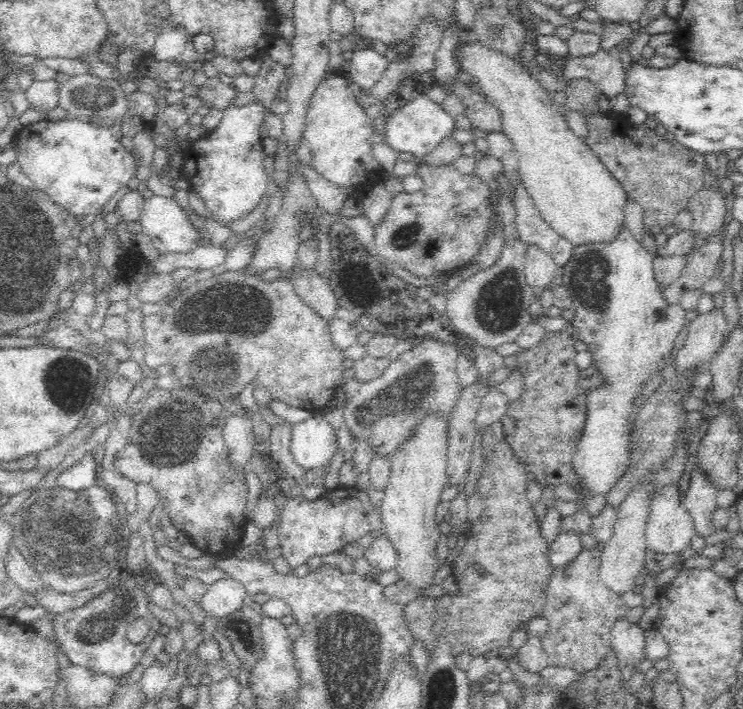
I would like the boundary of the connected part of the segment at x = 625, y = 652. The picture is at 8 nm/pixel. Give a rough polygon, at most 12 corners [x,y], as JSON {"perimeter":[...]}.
{"perimeter":[[628,616],[610,628],[626,684],[644,660],[644,628]]}

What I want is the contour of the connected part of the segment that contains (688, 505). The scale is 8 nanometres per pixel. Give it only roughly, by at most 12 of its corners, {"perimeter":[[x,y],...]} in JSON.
{"perimeter":[[698,470],[684,488],[694,534],[712,538],[718,490]]}

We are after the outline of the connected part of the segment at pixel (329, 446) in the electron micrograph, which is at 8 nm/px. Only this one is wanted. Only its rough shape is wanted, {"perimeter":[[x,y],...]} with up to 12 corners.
{"perimeter":[[322,416],[290,424],[288,446],[306,470],[330,464],[338,436]]}

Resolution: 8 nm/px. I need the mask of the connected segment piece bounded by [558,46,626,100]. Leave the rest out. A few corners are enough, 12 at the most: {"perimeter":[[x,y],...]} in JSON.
{"perimeter":[[616,46],[558,60],[568,78],[592,80],[602,98],[626,88]]}

